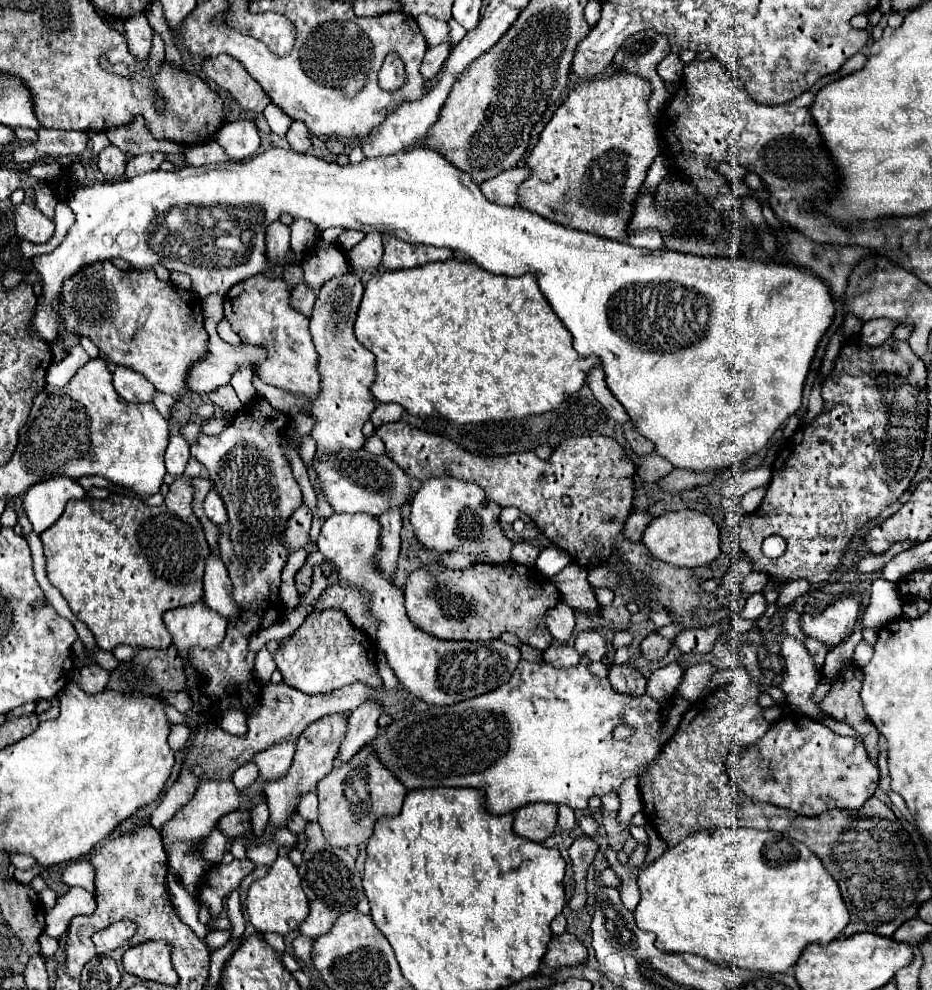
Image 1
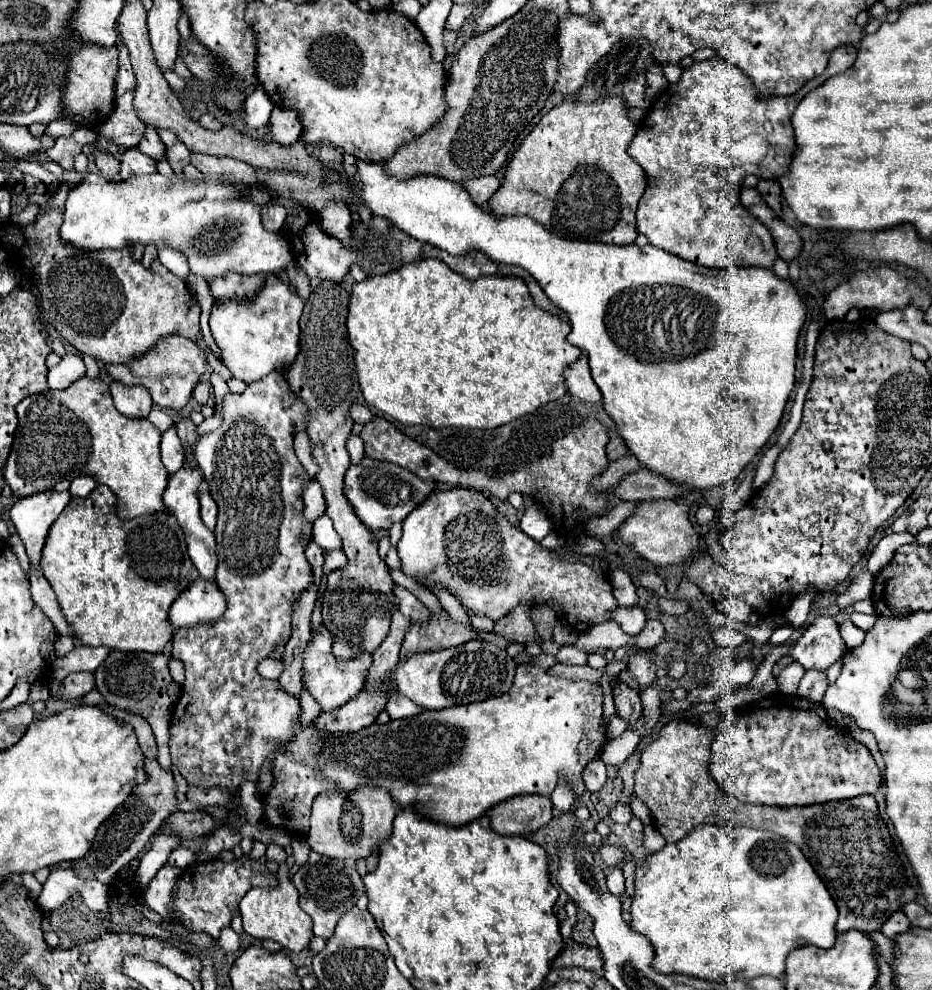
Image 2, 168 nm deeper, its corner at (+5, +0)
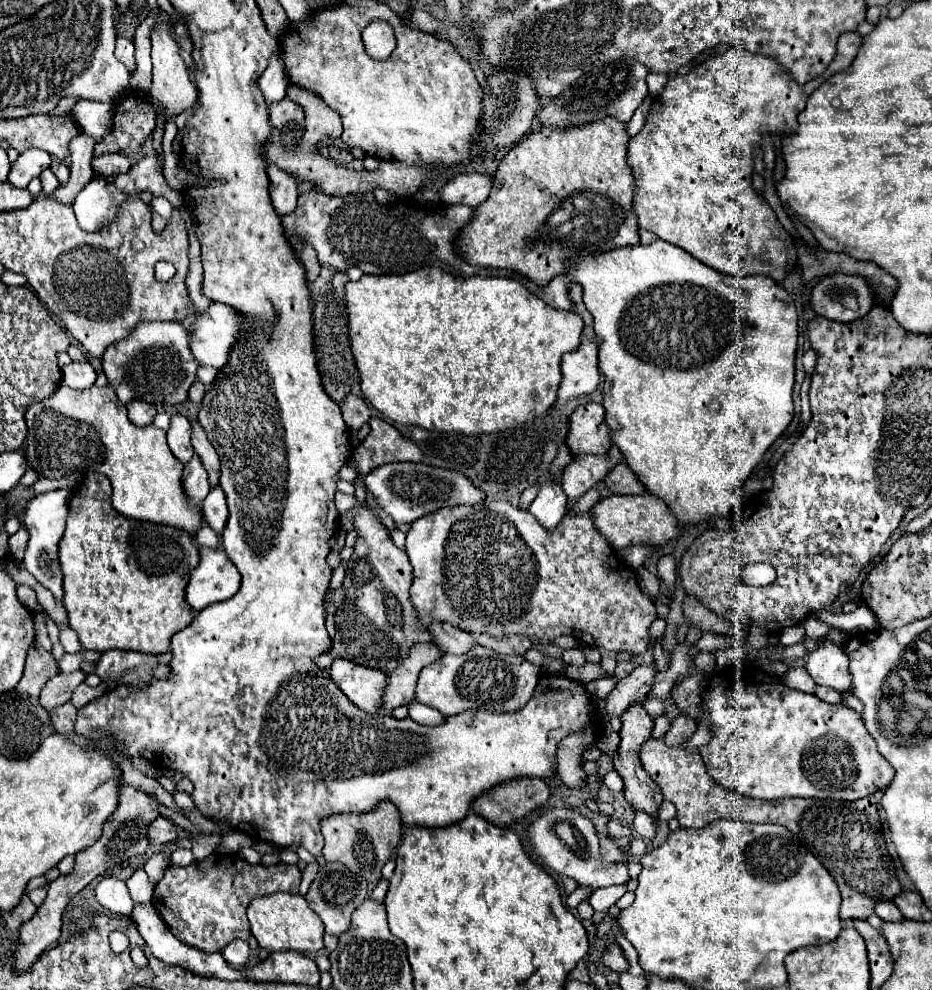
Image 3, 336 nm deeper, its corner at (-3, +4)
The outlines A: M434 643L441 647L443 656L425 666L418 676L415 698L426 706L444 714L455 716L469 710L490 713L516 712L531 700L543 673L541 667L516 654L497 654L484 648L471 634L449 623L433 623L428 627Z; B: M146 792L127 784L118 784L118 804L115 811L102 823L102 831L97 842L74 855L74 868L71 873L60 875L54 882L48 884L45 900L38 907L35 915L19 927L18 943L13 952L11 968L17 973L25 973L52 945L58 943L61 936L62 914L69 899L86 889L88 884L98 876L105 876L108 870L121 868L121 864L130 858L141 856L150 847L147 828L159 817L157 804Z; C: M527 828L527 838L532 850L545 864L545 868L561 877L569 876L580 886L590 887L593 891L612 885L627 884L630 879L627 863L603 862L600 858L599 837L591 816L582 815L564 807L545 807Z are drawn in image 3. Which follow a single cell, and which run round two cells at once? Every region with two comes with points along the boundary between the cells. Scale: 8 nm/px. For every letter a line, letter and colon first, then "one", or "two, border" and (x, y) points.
A: two, border (478, 645), (460, 655), (444, 653)
B: one
C: one

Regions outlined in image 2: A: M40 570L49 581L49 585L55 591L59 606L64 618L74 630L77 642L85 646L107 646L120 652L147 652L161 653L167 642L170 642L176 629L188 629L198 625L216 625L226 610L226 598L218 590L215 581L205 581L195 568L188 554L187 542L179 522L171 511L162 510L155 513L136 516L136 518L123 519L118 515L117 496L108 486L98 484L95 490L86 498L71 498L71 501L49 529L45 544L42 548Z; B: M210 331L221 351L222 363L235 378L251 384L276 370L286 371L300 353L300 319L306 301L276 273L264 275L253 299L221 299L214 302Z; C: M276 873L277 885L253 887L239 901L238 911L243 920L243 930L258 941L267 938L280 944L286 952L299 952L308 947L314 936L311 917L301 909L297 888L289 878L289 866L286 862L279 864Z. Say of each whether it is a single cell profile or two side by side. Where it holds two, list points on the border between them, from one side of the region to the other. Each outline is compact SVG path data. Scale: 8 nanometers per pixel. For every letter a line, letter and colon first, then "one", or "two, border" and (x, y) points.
A: two, border (199, 577), (169, 606), (167, 621), (175, 629)
B: one
C: one

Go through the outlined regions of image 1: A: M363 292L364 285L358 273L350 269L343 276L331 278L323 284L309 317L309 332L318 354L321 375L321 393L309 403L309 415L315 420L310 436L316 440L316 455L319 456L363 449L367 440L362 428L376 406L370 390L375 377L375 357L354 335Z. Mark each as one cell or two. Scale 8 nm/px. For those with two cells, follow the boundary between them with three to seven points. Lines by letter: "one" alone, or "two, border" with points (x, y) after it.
A: one

